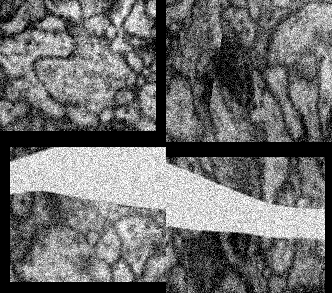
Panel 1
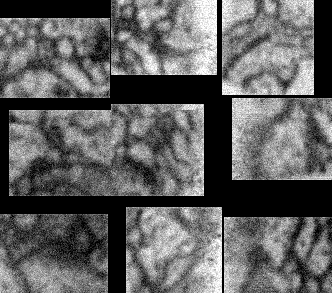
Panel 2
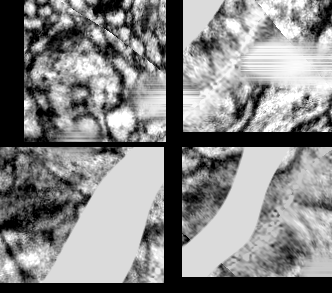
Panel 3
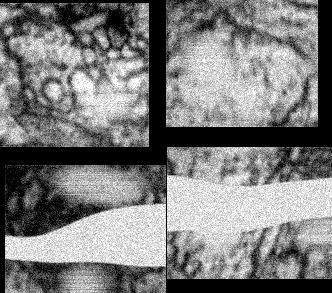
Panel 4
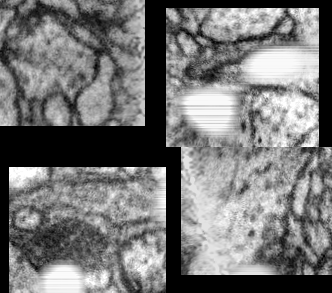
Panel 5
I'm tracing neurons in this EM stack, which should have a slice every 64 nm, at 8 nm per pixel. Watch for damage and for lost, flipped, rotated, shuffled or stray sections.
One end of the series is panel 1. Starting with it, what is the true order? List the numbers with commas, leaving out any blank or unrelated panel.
1, 2, 3, 5, 4

